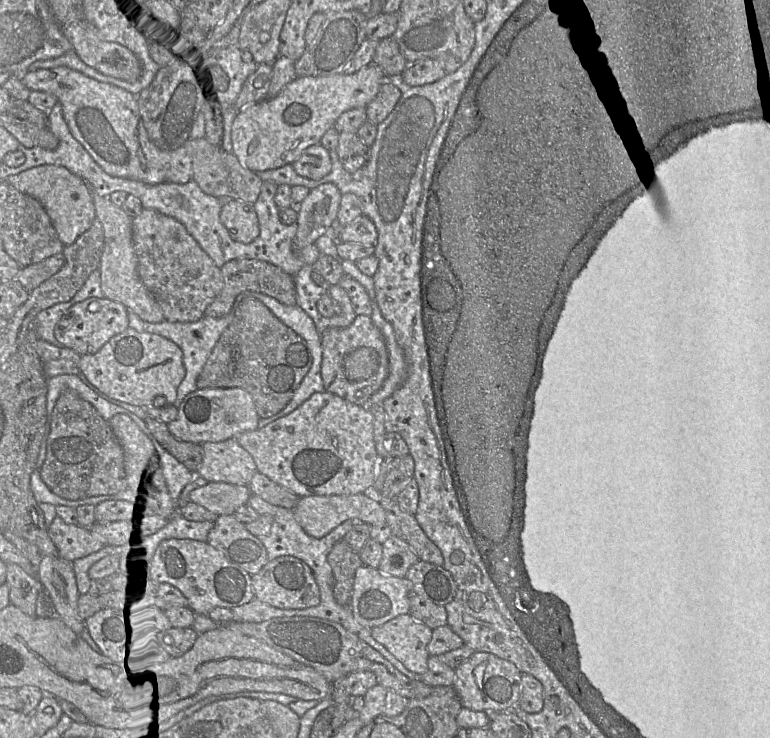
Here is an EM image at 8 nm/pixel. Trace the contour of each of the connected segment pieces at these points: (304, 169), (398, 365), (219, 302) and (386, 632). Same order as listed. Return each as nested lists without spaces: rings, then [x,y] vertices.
[[[321,144],[308,147],[292,165],[297,174],[312,180],[325,177],[332,169],[329,151]]]
[[[372,302],[372,314],[370,317],[385,335],[389,372],[387,372],[387,377],[381,388],[368,399],[368,405],[364,407],[382,405],[383,401],[402,384],[406,376],[406,359],[404,353],[396,340],[393,327],[384,319],[376,302]]]
[[[234,259],[220,267],[223,287],[219,295],[207,306],[205,316],[219,318],[228,314],[236,297],[247,291],[266,294],[285,305],[296,304],[296,286],[294,276],[289,275],[277,266],[257,259]]]
[[[400,614],[382,625],[371,628],[372,637],[383,645],[409,671],[424,675],[430,657],[427,645],[432,630],[410,614]]]

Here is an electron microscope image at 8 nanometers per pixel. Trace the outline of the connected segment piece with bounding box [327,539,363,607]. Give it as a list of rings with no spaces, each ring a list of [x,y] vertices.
[[[342,539],[333,545],[327,561],[334,577],[334,598],[339,604],[350,607],[355,572],[363,565],[360,555]]]

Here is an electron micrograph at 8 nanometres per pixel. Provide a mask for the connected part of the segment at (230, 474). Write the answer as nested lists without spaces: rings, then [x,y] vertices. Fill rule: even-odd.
[[[231,438],[202,444],[203,461],[199,476],[208,482],[248,485],[257,470],[252,456]]]

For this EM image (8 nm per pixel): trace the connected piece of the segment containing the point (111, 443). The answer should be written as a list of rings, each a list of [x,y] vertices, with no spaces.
[[[65,390],[56,402],[40,476],[54,494],[68,500],[115,495],[125,490],[121,444],[109,422],[75,390]]]

